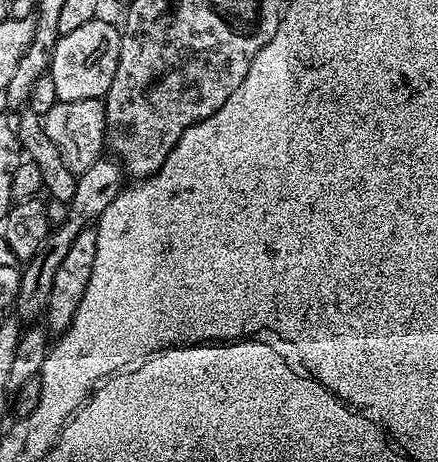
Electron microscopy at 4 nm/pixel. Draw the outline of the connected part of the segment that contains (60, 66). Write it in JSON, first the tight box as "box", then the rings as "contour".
{"box":[48,16,121,102],"contour":[[[101,16],[92,18],[87,24],[75,28],[75,32],[67,32],[58,37],[48,74],[51,80],[55,80],[55,96],[59,102],[104,99],[105,93],[111,88],[111,80],[115,80],[115,68],[119,68],[121,31],[116,25],[112,26],[111,23],[104,22],[103,18]]]}

